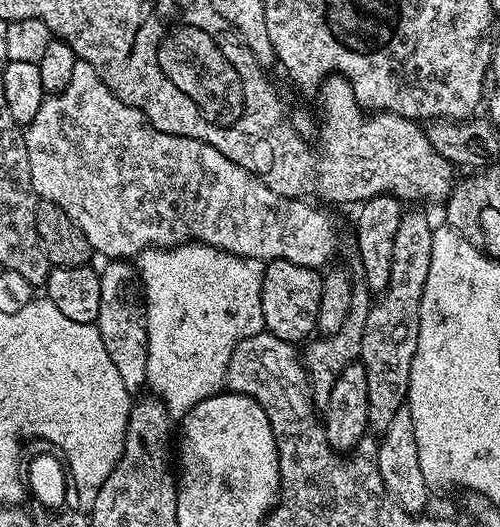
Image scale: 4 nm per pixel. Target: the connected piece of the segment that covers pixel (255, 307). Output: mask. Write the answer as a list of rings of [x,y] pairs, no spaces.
[[[198,243],[145,249],[133,264],[143,286],[147,315],[146,388],[163,402],[172,418],[182,419],[201,399],[209,399],[224,388],[227,364],[237,343],[264,332],[261,283],[265,265],[252,257],[238,257]]]

